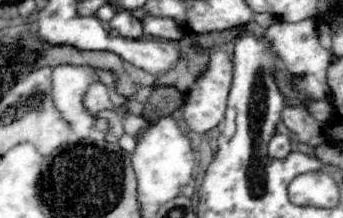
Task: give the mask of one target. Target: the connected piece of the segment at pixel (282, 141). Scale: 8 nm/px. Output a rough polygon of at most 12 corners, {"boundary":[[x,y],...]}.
{"boundary":[[274,134],[270,158],[284,160],[292,152],[290,136]]}

